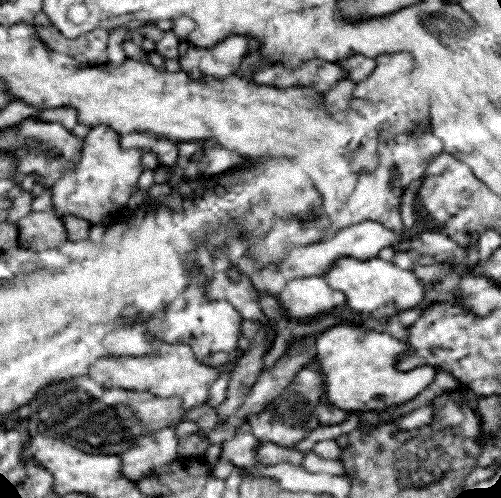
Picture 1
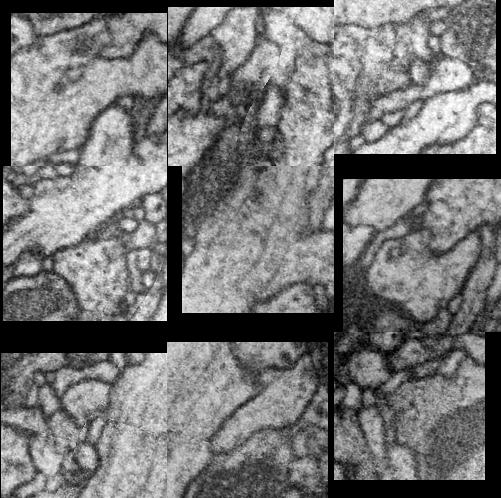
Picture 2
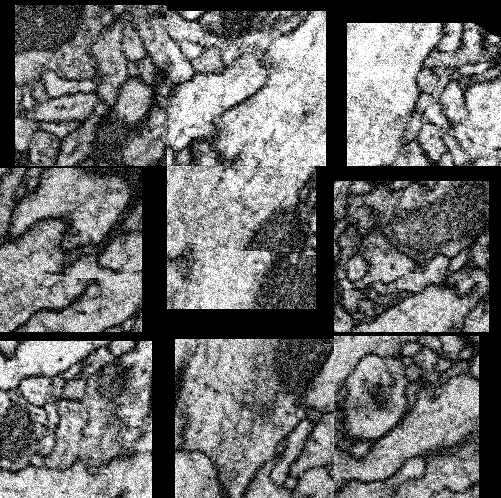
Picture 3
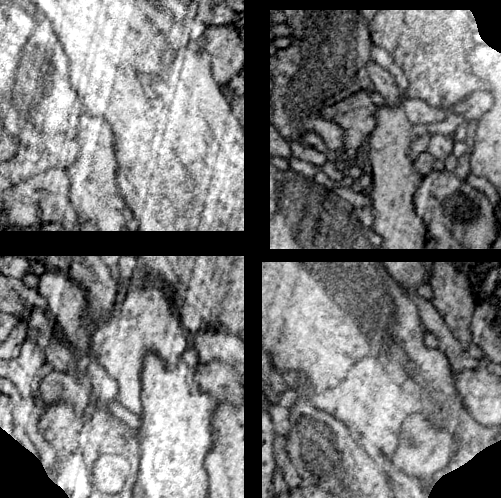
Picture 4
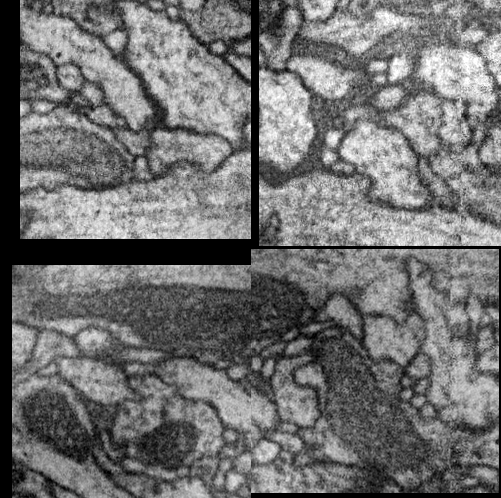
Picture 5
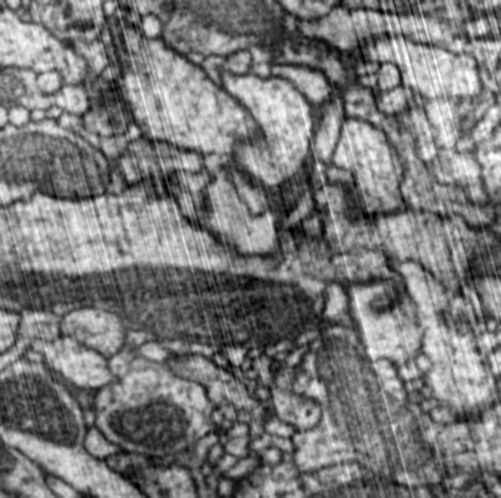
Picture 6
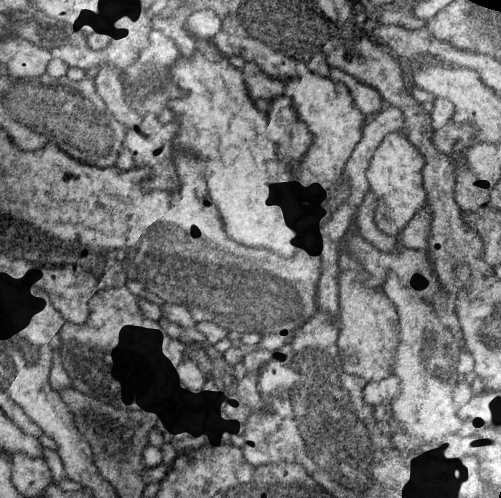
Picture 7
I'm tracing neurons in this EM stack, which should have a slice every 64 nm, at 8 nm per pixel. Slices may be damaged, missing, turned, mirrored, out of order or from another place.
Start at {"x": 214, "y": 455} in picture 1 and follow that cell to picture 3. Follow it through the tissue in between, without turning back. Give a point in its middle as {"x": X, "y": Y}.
{"x": 146, "y": 67}

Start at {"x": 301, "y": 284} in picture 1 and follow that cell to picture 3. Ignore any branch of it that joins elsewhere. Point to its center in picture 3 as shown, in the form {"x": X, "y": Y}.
{"x": 129, "y": 256}

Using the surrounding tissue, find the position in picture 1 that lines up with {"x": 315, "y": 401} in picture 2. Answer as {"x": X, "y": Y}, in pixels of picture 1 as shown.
{"x": 203, "y": 404}

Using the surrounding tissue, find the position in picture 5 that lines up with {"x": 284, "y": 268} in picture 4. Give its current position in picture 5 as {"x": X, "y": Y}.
{"x": 242, "y": 276}

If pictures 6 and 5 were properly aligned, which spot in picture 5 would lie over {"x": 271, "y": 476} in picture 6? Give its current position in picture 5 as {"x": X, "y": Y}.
{"x": 268, "y": 470}

